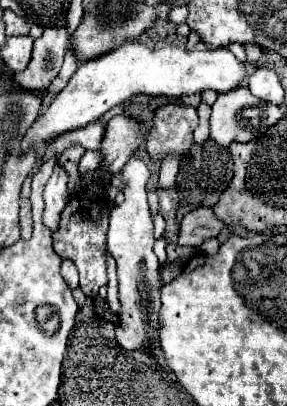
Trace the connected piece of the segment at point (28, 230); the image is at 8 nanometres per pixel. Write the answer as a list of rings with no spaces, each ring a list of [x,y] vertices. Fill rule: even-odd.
[[[30,177],[22,185],[22,197],[20,197],[20,227],[22,227],[22,239],[28,239],[32,235],[32,213],[30,213]]]

